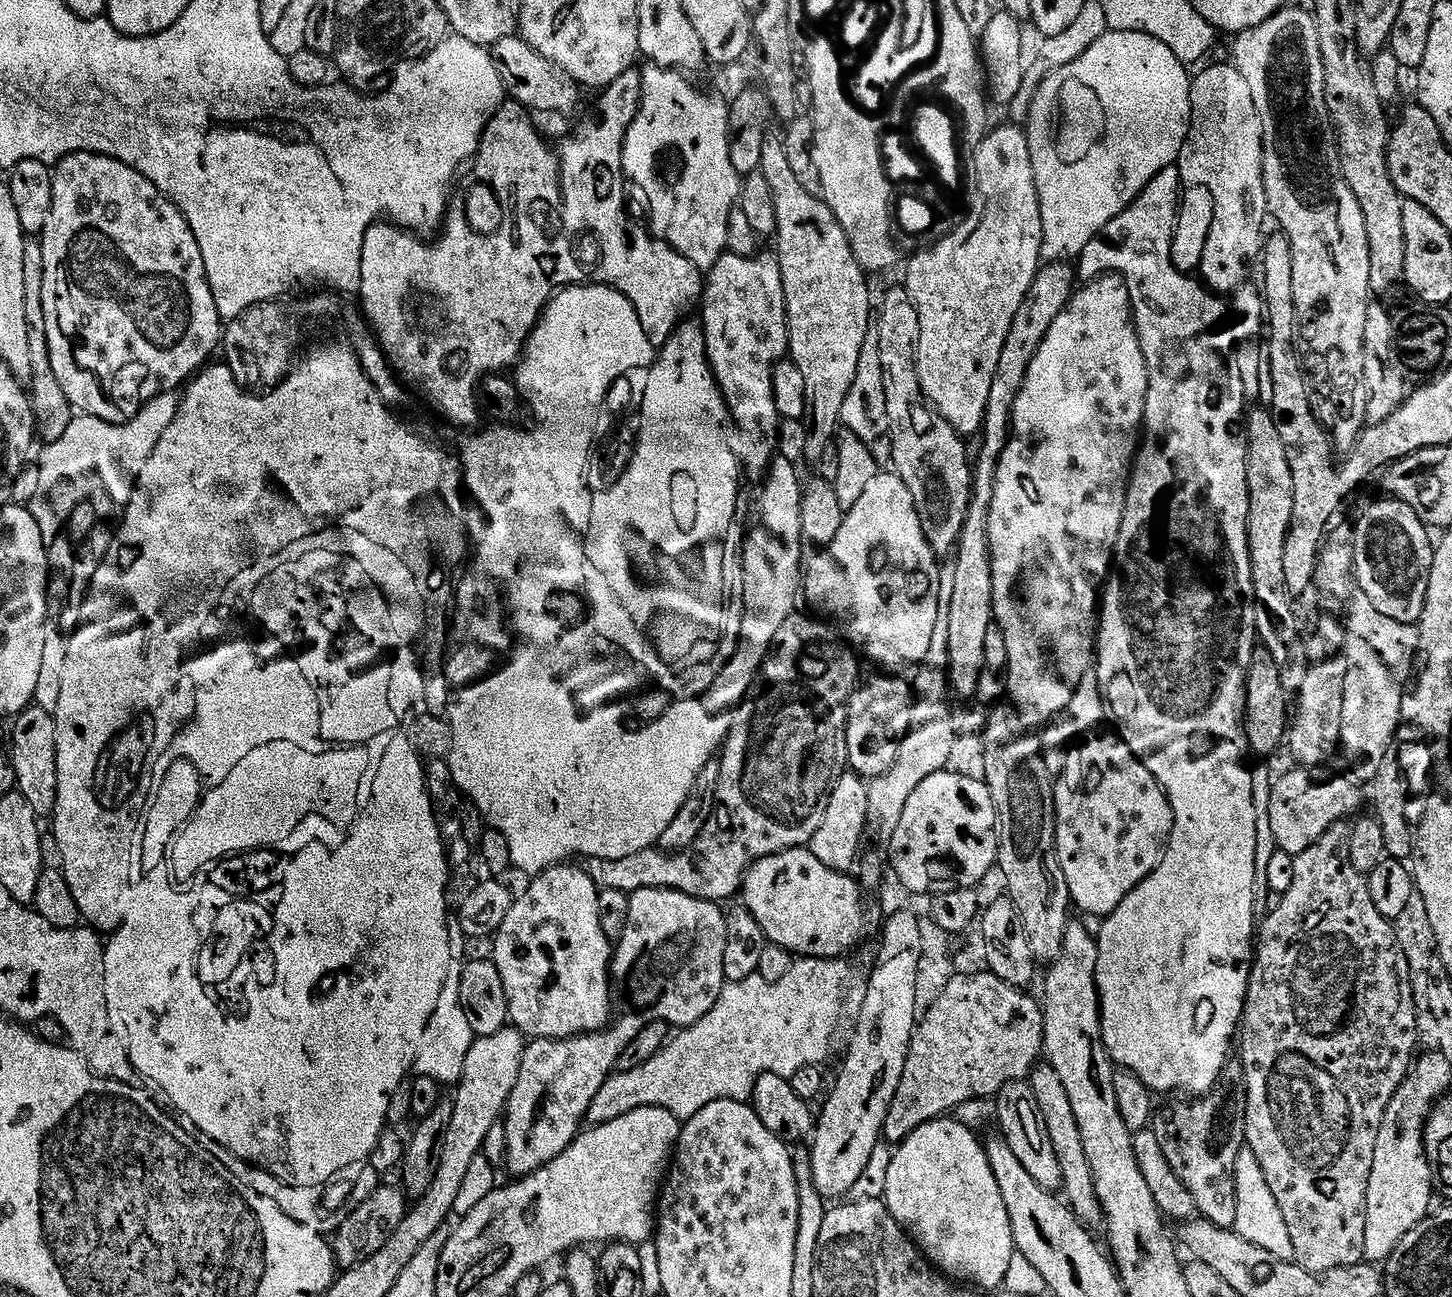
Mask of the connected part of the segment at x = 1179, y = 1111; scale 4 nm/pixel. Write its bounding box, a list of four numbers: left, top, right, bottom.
[1150,1059,1246,1229]

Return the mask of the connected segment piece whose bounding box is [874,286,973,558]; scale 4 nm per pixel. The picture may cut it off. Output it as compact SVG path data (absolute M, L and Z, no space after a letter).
M907 287L892 288L884 296L884 301L879 301L878 311L874 316L874 334L878 338L878 354L882 358L882 378L886 382L886 414L888 415L888 435L887 439L892 440L892 464L897 476L902 478L902 482L906 482L906 490L910 490L910 498L914 498L914 506L918 510L918 522L922 522L922 534L926 534L926 542L936 551L937 557L944 558L944 555L951 553L956 545L960 543L960 531L964 525L964 519L968 513L968 504L972 501L972 470L973 465L970 463L970 452L964 449L966 444L965 437L954 430L954 426L950 426L950 422L946 422L946 418L942 418L940 413L932 407L924 398L924 392L920 388L918 382L918 374L916 373L916 343L918 342L918 334L920 327L918 326L918 310L914 306L914 302L910 298Z

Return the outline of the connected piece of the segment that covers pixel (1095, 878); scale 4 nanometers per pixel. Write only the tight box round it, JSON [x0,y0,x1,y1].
[1054,734,1174,918]

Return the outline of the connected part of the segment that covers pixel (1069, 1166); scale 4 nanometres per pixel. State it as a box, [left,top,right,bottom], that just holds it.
[1027,1062,1104,1226]

